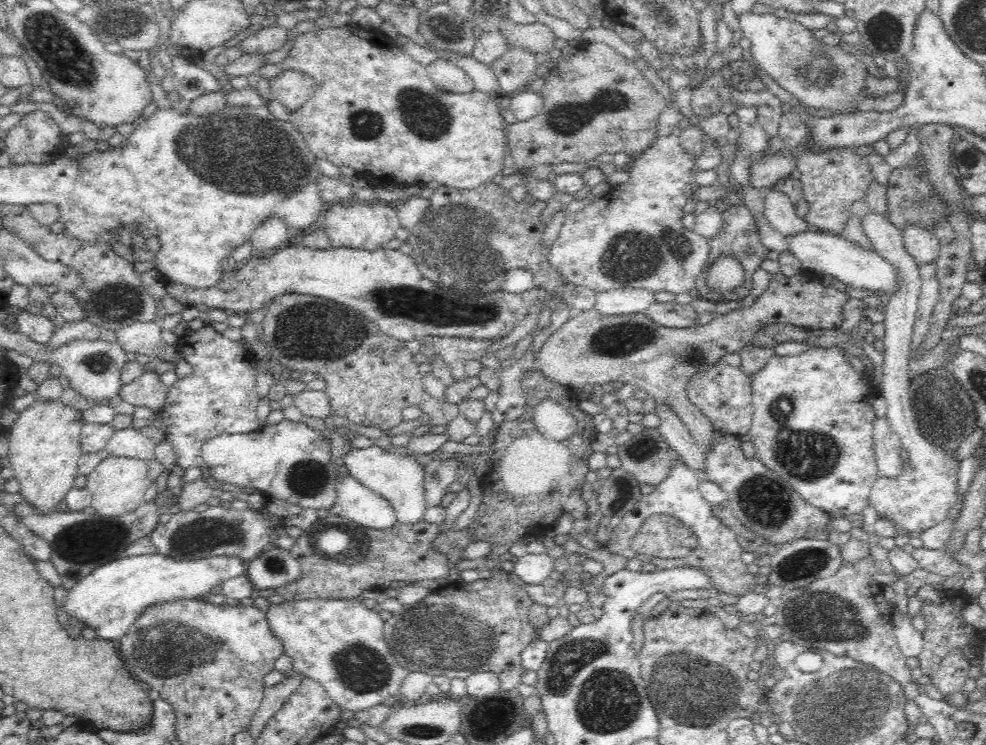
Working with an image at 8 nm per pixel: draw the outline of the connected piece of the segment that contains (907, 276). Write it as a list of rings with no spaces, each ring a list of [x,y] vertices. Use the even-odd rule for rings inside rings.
[[[870,211],[862,219],[862,228],[870,238],[874,250],[889,262],[896,271],[896,290],[884,306],[885,335],[883,342],[885,350],[883,364],[883,382],[880,394],[886,399],[887,419],[890,429],[900,438],[901,447],[908,453],[910,468],[896,478],[884,477],[874,480],[869,494],[869,506],[876,510],[878,517],[884,517],[896,529],[906,530],[908,533],[920,533],[942,524],[950,509],[957,503],[958,470],[960,462],[954,458],[954,452],[948,453],[934,447],[921,436],[913,412],[910,397],[910,380],[908,380],[908,365],[911,360],[911,344],[913,326],[915,323],[917,304],[919,301],[921,284],[919,264],[905,249],[902,231],[898,230],[890,221]]]

